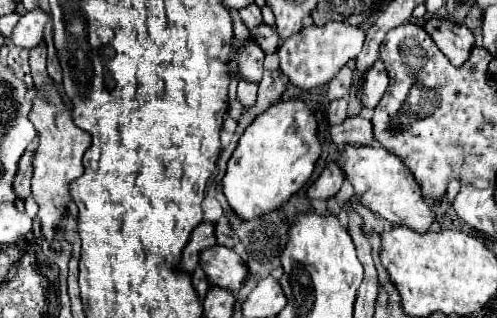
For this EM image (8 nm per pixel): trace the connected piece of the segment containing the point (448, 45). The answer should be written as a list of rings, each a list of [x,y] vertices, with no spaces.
[[[434,16],[424,22],[424,28],[432,34],[438,48],[454,66],[460,66],[468,60],[468,54],[474,46],[474,34],[464,24],[456,24],[450,20],[446,22],[444,18]]]

